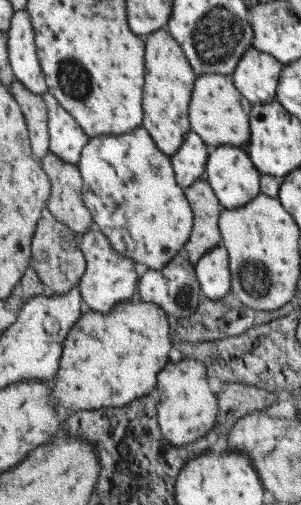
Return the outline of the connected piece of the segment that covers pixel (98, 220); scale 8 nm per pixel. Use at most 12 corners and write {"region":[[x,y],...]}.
{"region":[[143,126],[89,138],[77,163],[94,226],[160,269],[193,211]]}

